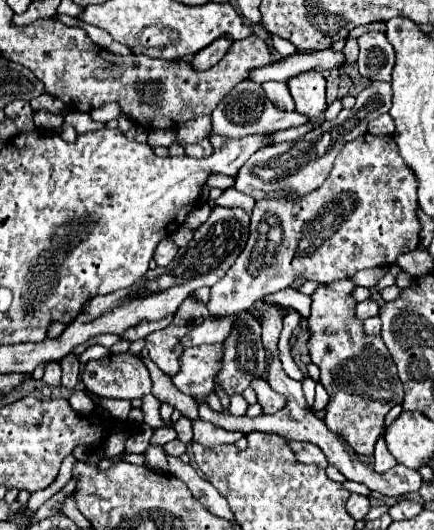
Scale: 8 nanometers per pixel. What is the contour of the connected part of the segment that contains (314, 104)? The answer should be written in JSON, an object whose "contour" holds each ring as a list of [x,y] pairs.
{"contour":[[[306,71],[288,81],[288,89],[294,97],[296,111],[308,119],[320,119],[326,111],[326,79],[318,71]]]}

